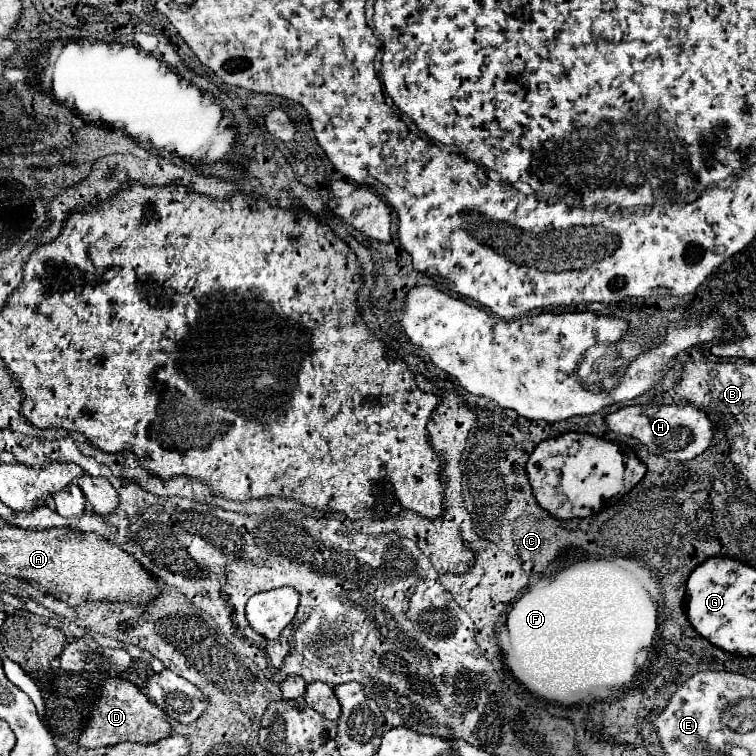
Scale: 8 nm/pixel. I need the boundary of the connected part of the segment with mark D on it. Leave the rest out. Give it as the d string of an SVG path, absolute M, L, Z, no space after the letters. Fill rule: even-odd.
M104 677L100 681L98 693L100 695L96 703L92 705L90 719L78 737L80 747L86 747L86 749L112 747L122 741L154 743L170 735L170 723L166 721L166 715L130 681L120 679L120 677Z

